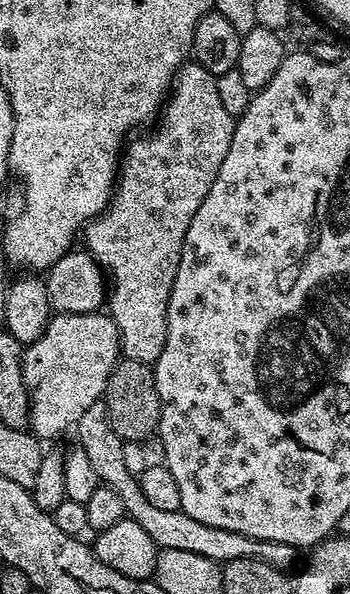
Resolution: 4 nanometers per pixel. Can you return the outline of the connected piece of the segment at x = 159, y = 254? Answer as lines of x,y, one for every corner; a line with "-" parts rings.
184,65
157,118
156,129
144,137
132,136
126,142
109,208
85,226
86,252
93,254
109,274
109,315
119,328
121,353
126,360
153,363
165,347
169,295
173,291
185,231
189,231
197,207
205,203
205,195
209,195
209,187
213,187
225,155
229,155
235,122
236,118
221,107
214,75
200,65

